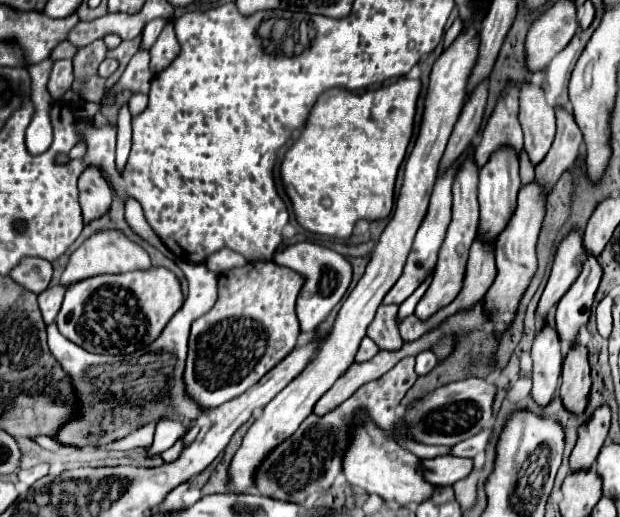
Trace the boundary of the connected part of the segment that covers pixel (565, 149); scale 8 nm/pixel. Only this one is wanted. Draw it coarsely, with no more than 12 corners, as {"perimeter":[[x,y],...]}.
{"perimeter":[[558,109],[552,149],[536,167],[534,181],[546,195],[574,163],[580,127]]}

